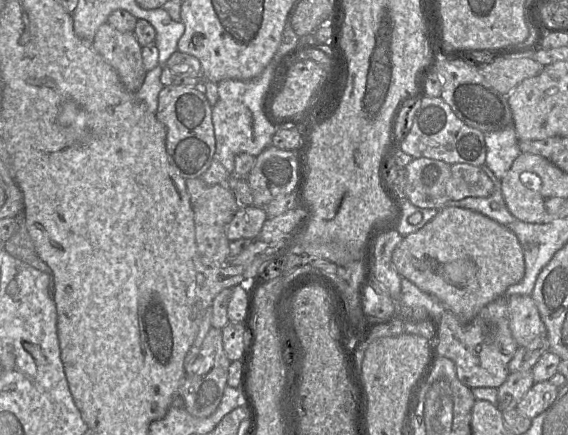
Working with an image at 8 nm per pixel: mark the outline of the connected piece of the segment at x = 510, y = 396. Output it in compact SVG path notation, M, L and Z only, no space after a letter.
M532 370L509 373L498 388L497 407L500 411L515 409L534 383Z

